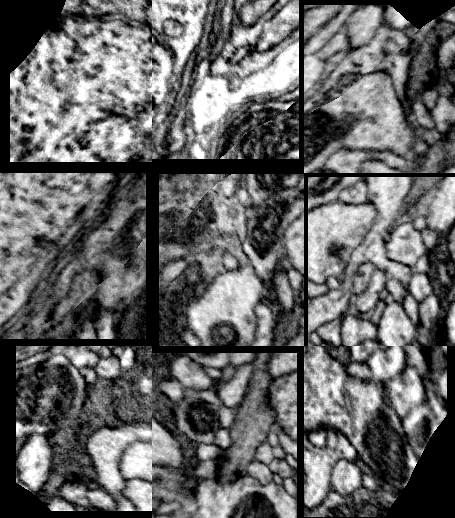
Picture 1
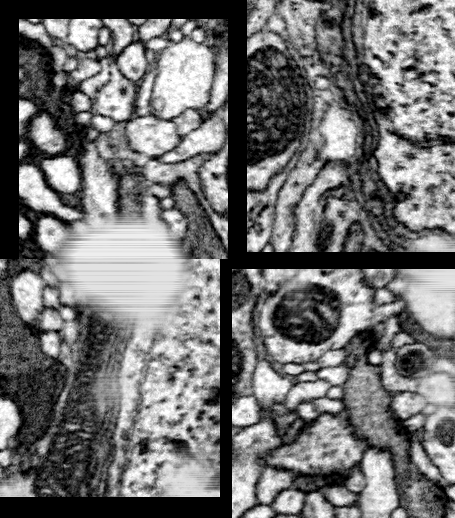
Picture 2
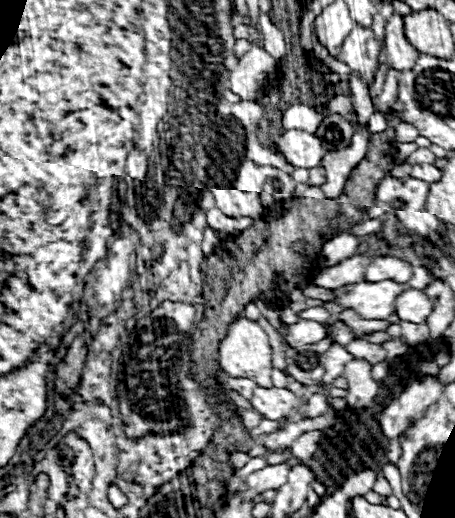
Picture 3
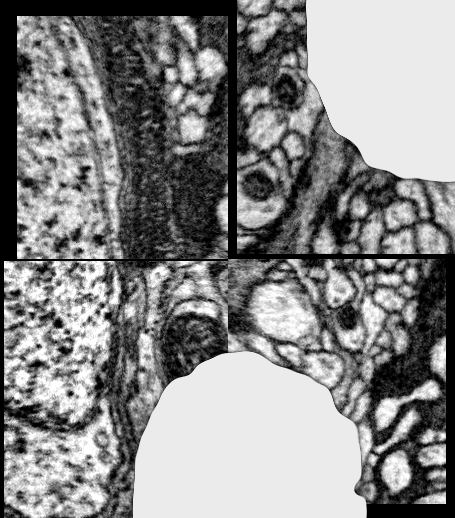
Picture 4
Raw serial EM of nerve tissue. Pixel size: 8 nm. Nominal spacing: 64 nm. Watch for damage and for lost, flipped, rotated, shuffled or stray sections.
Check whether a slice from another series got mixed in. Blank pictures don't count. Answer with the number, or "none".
none

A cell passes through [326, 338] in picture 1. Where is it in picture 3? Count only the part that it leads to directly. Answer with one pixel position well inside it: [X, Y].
[373, 299]

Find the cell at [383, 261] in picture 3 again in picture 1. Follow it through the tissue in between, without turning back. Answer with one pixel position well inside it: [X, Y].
[361, 347]

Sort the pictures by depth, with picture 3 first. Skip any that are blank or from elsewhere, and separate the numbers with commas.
3, 4, 2, 1

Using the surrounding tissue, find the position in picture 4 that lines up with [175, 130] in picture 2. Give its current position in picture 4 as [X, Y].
[299, 361]

